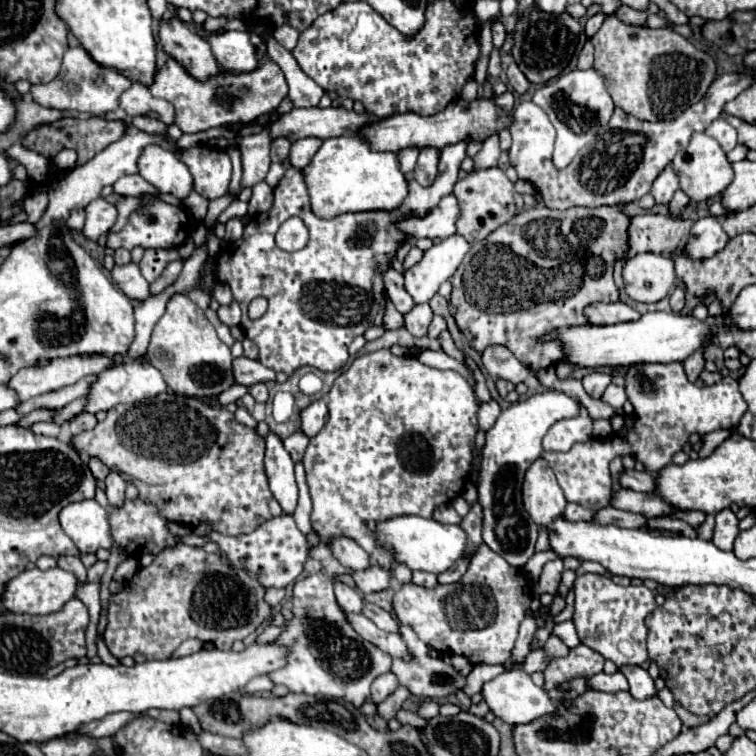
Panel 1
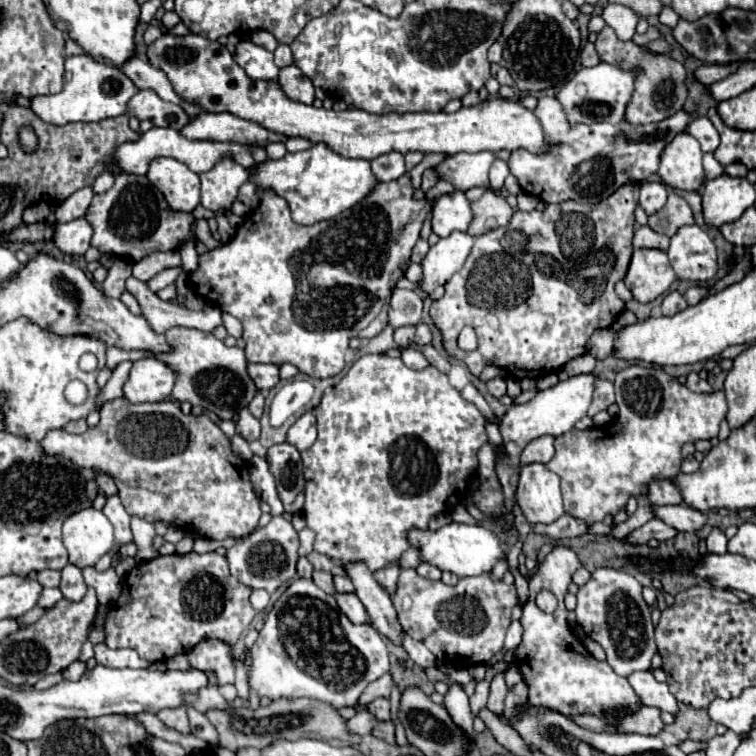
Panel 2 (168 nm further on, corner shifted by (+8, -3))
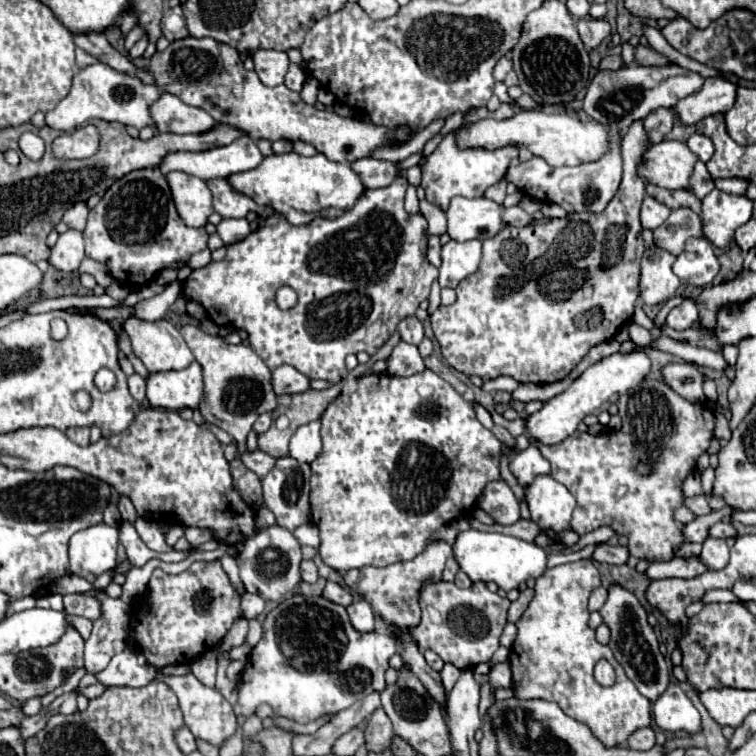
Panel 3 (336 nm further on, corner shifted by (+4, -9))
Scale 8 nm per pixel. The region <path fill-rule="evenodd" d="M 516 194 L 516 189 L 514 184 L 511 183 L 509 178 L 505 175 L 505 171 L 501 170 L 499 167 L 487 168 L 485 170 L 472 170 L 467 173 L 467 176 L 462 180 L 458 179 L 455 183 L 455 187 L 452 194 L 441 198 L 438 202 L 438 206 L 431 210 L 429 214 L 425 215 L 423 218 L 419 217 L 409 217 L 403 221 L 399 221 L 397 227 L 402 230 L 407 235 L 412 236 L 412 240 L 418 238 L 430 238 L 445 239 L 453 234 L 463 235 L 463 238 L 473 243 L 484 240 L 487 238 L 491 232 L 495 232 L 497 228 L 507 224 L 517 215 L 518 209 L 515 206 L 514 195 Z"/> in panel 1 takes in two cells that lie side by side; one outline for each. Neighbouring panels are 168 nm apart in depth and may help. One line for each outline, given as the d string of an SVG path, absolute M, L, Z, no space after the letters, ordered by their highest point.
M499 167L487 168L485 170L472 170L462 180L458 179L452 193L460 206L461 217L456 225L456 233L463 235L463 238L473 243L484 240L491 232L507 224L517 215L518 209L515 206L514 195L516 189L505 171Z
M449 194L449 196L441 198L440 202L438 202L438 206L436 206L436 208L431 210L431 212L423 218L406 218L403 221L399 221L397 227L399 227L399 229L404 233L407 233L407 235L412 236L412 240L418 238L436 239L437 237L445 239L453 234L456 234L456 225L458 225L458 219L460 217L461 212L458 199L453 194Z

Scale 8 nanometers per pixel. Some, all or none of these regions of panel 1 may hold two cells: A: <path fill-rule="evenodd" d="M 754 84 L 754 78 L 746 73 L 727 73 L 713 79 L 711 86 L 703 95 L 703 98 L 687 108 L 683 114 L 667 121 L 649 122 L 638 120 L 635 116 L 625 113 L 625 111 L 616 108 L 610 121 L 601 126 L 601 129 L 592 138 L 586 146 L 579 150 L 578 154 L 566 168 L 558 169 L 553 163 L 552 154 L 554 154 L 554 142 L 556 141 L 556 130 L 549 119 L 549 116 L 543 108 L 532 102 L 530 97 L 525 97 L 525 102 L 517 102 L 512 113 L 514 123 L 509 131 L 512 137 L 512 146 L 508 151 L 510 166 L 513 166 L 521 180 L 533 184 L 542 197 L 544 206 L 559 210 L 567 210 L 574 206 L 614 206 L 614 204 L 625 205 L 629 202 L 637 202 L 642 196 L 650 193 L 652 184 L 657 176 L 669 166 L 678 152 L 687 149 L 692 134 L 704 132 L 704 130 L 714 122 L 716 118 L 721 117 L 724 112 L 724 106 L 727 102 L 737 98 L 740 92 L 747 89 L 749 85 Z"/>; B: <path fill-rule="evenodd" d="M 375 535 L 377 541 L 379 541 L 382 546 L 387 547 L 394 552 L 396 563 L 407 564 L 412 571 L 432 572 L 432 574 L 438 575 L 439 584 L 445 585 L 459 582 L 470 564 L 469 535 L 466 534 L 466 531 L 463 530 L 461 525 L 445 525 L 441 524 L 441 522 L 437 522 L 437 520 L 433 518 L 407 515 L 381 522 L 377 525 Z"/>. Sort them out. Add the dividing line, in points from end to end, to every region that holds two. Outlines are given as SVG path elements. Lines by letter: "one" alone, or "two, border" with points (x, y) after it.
A: one
B: two, border (468, 560), (459, 560), (438, 575)

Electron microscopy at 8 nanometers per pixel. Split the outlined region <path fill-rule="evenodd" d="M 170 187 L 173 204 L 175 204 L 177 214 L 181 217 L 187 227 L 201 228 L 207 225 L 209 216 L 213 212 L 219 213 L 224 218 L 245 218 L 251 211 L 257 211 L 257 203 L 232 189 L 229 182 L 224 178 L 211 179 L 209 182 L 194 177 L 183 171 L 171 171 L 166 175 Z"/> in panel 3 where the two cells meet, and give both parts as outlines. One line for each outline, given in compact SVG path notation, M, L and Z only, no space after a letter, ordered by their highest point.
M171 171L166 175L170 187L173 204L175 204L177 214L181 217L187 227L201 228L207 225L209 216L213 214L212 193L207 182L199 177L194 177L183 171Z
M224 178L211 179L207 185L212 193L214 212L224 218L245 218L251 211L257 211L257 203L232 189L229 182Z

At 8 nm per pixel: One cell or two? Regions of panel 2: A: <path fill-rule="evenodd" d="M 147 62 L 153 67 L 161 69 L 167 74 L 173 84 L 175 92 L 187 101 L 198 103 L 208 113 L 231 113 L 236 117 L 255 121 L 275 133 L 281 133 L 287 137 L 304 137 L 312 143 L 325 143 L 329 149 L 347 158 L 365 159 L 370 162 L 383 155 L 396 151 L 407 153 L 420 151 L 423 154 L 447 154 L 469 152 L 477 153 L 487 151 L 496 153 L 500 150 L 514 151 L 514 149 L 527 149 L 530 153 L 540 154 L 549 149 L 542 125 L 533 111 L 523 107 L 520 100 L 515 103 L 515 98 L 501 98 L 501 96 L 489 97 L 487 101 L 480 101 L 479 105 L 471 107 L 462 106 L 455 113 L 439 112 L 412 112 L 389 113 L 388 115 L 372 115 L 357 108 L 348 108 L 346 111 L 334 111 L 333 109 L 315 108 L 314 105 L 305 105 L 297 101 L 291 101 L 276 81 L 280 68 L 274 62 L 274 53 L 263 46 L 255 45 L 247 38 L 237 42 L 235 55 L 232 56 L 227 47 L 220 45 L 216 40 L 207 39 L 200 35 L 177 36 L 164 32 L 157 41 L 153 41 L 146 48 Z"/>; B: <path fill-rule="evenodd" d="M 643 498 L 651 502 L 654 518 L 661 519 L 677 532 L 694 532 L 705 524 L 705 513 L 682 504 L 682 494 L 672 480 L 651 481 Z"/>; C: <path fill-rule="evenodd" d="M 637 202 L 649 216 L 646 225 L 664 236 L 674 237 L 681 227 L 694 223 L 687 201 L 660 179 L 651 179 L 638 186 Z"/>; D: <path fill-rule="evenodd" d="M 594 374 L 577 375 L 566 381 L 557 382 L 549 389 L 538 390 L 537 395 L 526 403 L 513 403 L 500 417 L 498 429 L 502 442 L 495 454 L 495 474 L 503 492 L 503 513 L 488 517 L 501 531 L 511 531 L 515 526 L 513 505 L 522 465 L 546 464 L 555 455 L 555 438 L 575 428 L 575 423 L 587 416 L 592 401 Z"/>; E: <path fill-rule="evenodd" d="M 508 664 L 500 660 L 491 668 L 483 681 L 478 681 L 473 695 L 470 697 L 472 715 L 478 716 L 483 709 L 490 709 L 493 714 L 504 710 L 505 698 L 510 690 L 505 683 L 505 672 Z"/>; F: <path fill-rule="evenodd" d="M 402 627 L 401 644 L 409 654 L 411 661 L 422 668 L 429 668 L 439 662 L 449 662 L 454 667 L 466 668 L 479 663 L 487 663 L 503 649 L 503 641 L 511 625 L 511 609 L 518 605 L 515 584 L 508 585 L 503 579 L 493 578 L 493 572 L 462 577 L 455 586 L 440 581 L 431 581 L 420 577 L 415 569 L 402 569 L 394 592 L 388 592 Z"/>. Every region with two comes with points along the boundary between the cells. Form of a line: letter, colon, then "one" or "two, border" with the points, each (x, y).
A: two, border (234, 56), (234, 61), (254, 80), (275, 80)
B: two, border (652, 504), (667, 504), (681, 504)
C: two, border (670, 189), (665, 203), (656, 212), (648, 215)
D: two, border (555, 437), (551, 434), (542, 434), (535, 437), (520, 452), (519, 460), (522, 464)
E: two, border (505, 670), (499, 671), (489, 682), (486, 708)
F: two, border (402, 632), (406, 632), (416, 640), (420, 640), (437, 662)

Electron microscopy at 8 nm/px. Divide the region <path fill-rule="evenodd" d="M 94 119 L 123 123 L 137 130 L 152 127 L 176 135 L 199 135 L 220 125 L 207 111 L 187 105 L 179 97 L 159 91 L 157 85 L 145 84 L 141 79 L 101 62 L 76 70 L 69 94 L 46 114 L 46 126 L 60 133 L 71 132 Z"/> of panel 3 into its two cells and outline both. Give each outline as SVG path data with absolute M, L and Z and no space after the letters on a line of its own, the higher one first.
M98 62L76 70L69 94L46 114L46 126L60 133L71 132L94 119L104 119L133 126L137 130L143 130L144 127L154 128L151 107L161 95L157 85L145 84L133 75L121 73L108 67L106 63Z
M162 93L160 98L152 103L151 115L155 120L154 128L176 135L199 135L220 125L207 111L187 105L171 93Z

